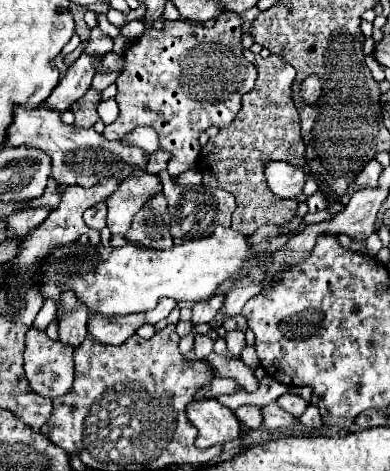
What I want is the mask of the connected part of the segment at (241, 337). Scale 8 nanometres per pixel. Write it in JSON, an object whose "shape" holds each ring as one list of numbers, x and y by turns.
{"shape":[[231,330,231,332,227,332,225,342,227,342,227,350,233,356,239,356,239,352,245,348,245,334,241,330]]}

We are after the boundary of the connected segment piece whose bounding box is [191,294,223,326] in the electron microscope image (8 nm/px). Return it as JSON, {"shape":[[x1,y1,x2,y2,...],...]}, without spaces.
{"shape":[[215,294,215,296,211,296,209,300,197,302,197,304,193,306,191,324,193,324,193,326,207,324,207,322,211,320,211,316,215,316,215,312,221,308,221,304,223,304,223,296,221,296,221,294]]}

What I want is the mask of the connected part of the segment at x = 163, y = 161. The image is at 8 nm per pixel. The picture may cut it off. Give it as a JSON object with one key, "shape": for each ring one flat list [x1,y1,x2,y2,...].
{"shape":[[157,150,157,152,153,152,153,154,149,156,149,162,147,162,145,170,147,170,149,174,159,174,161,170,167,168,169,160,171,160,171,154,169,154,169,152,165,152,165,150]]}

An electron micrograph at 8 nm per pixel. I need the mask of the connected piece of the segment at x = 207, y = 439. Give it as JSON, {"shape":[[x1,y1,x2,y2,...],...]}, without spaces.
{"shape":[[193,400,187,406,189,422,199,430,195,440,197,448,209,448,235,440,241,432,237,416,217,400]]}

